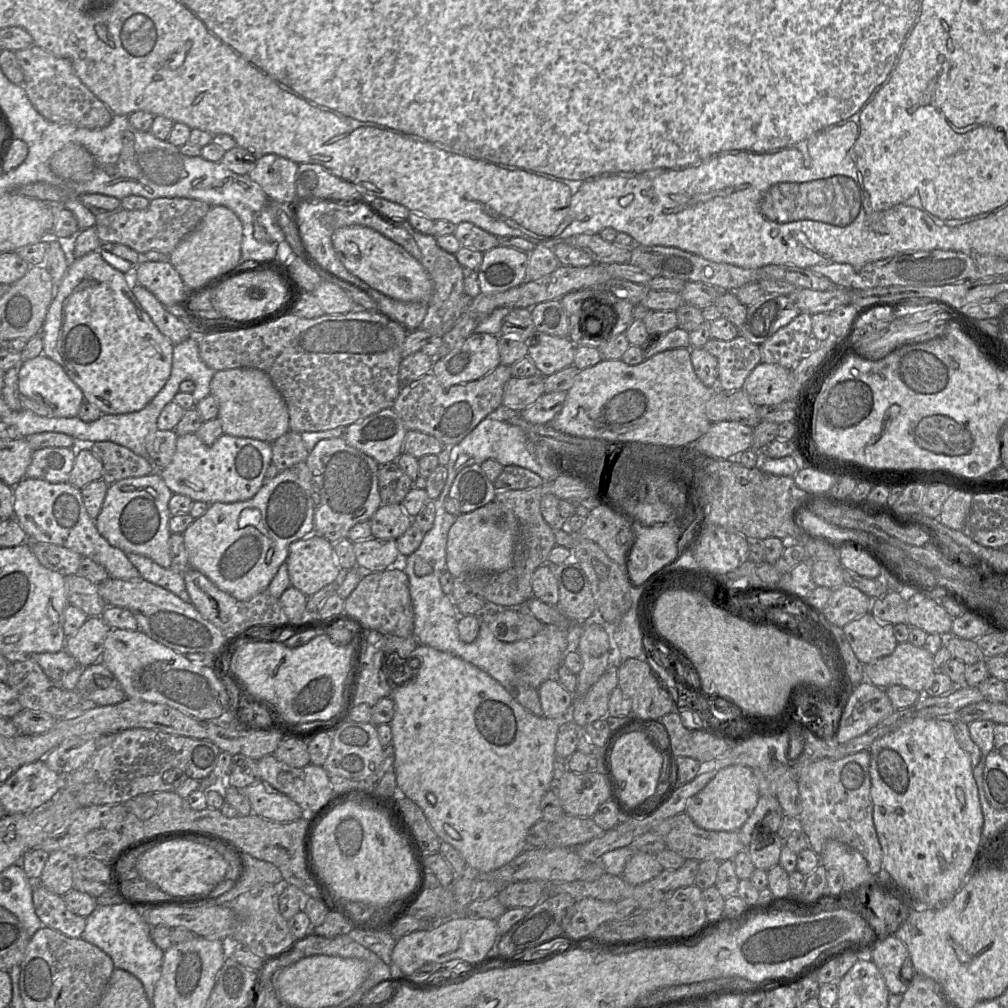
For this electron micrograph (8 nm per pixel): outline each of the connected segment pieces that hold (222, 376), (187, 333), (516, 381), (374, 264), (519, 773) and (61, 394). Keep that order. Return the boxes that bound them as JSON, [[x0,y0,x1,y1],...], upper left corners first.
[[210,368,290,443],[132,283,191,345],[502,374,544,412],[332,225,433,302],[389,644,565,873],[18,354,85,417]]

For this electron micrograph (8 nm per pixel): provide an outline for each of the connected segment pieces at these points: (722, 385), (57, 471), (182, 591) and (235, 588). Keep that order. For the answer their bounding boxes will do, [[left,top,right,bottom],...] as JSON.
[[703,336,762,393],[26,447,77,483],[126,553,189,602],[182,462,315,601]]

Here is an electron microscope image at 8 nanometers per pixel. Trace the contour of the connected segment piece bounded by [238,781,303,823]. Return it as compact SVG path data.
M261 781L244 788L238 788L238 790L248 798L252 808L251 814L279 823L302 818L301 807L268 783Z

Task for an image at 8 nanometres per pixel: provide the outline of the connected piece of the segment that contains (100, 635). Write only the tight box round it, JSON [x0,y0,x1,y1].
[64,617,110,667]

